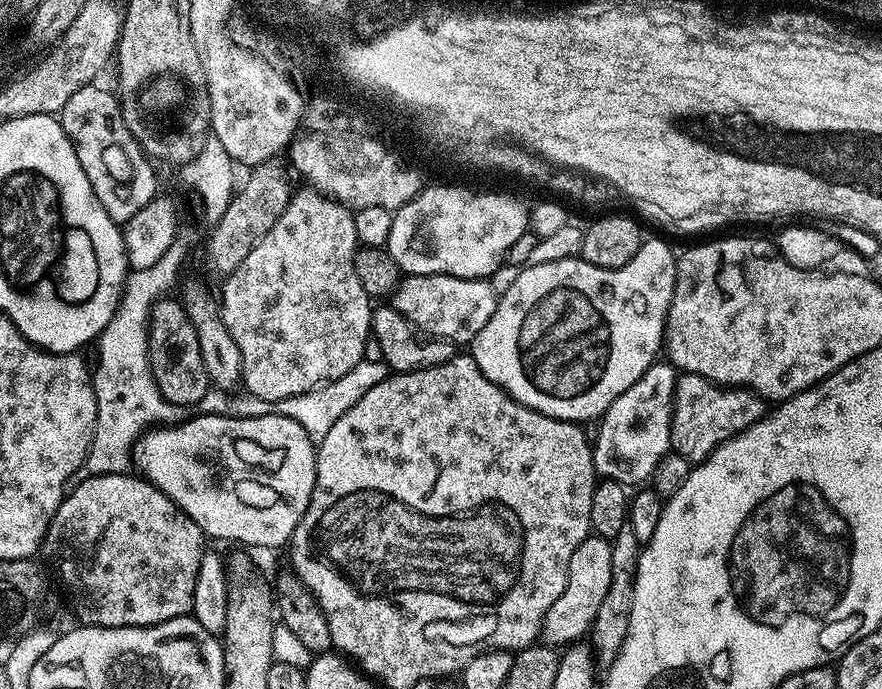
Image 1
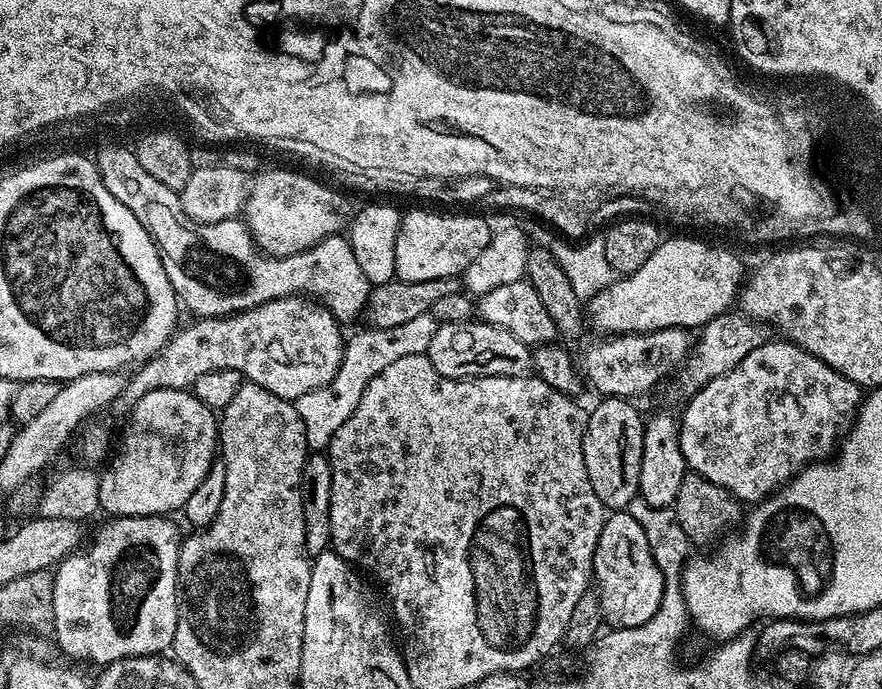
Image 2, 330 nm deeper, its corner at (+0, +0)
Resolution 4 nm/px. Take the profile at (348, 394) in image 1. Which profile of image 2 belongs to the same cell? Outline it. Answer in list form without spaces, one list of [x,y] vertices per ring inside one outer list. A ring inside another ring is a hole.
[[[426,312],[402,326],[393,326],[390,329],[370,326],[366,328],[366,332],[349,335],[344,346],[344,361],[338,366],[338,374],[334,374],[334,378],[326,386],[310,390],[310,394],[302,394],[294,402],[298,418],[302,418],[302,426],[306,426],[309,449],[327,449],[334,434],[338,434],[338,426],[342,426],[342,422],[346,422],[346,418],[354,414],[358,398],[362,398],[362,390],[366,390],[374,374],[382,374],[382,370],[386,370],[386,366],[393,362],[398,362],[398,358],[406,358],[410,354],[425,355],[430,346],[430,338],[434,338],[437,323],[431,312]]]

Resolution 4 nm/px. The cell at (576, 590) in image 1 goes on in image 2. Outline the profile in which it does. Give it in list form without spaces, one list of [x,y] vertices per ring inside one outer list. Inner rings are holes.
[[[613,511],[605,519],[594,550],[592,575],[594,591],[600,597],[604,622],[609,629],[642,626],[642,622],[650,622],[650,618],[658,614],[666,572],[656,565],[655,559],[643,524],[639,524],[629,512]]]

